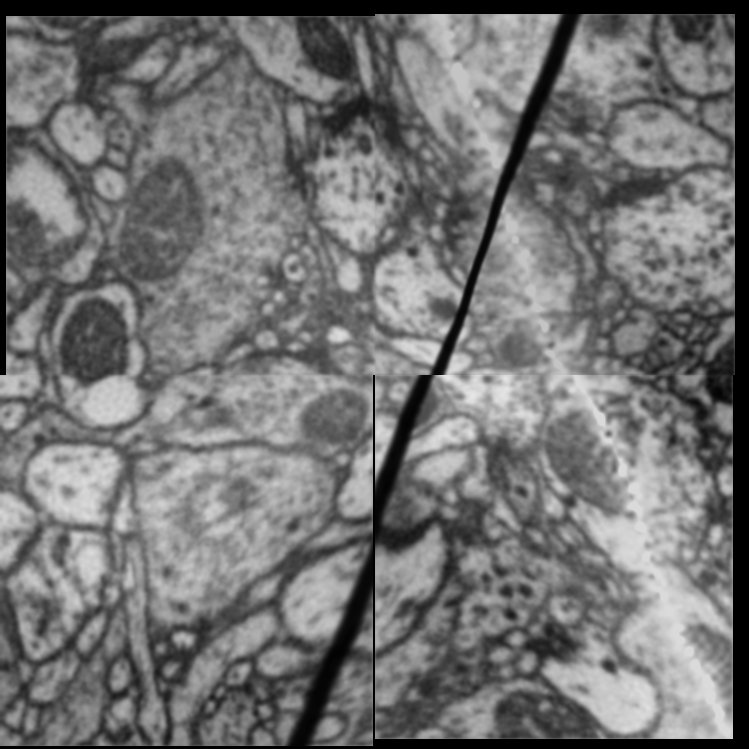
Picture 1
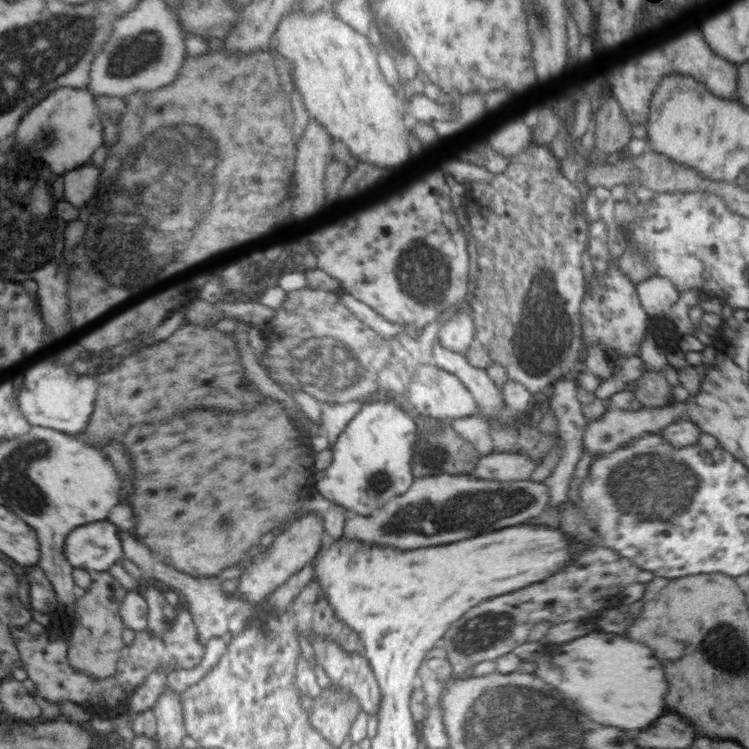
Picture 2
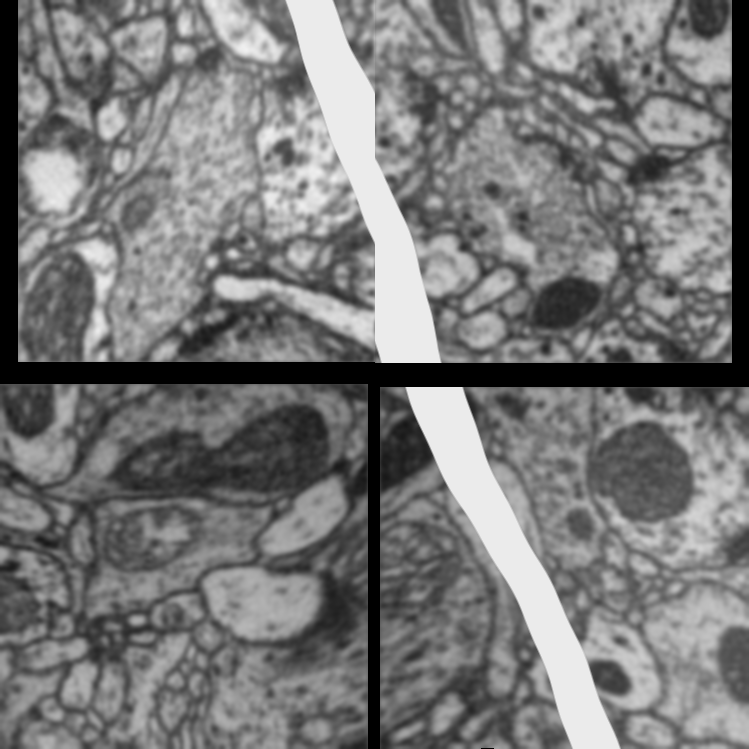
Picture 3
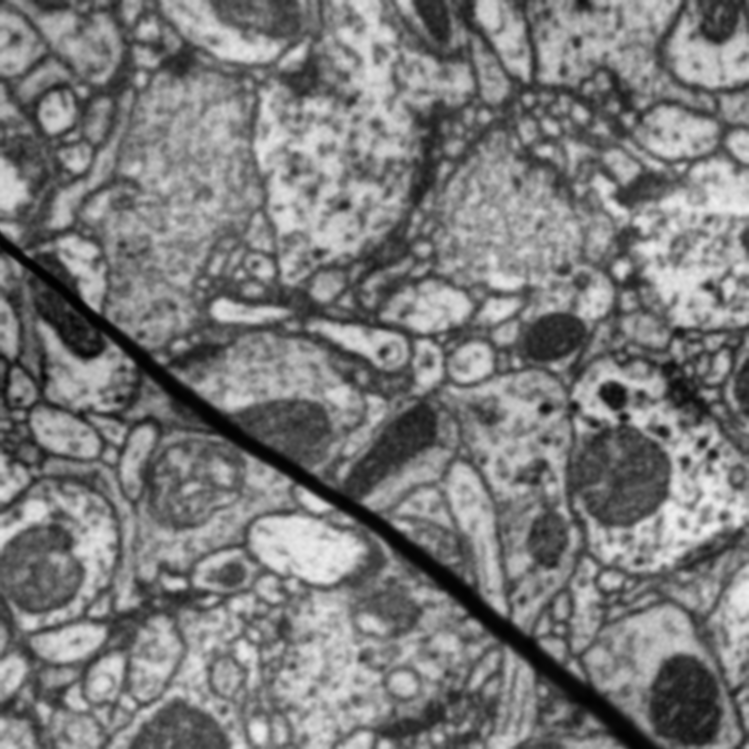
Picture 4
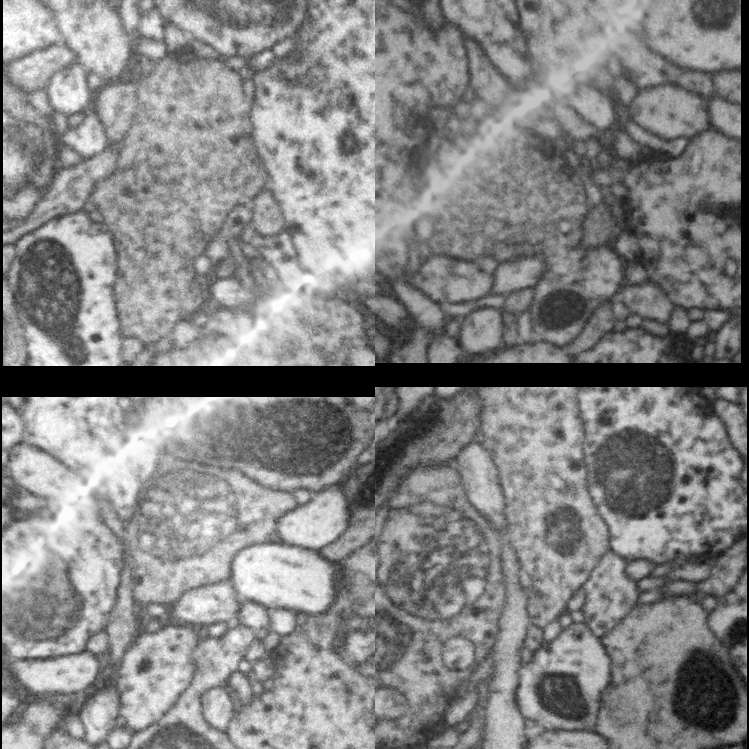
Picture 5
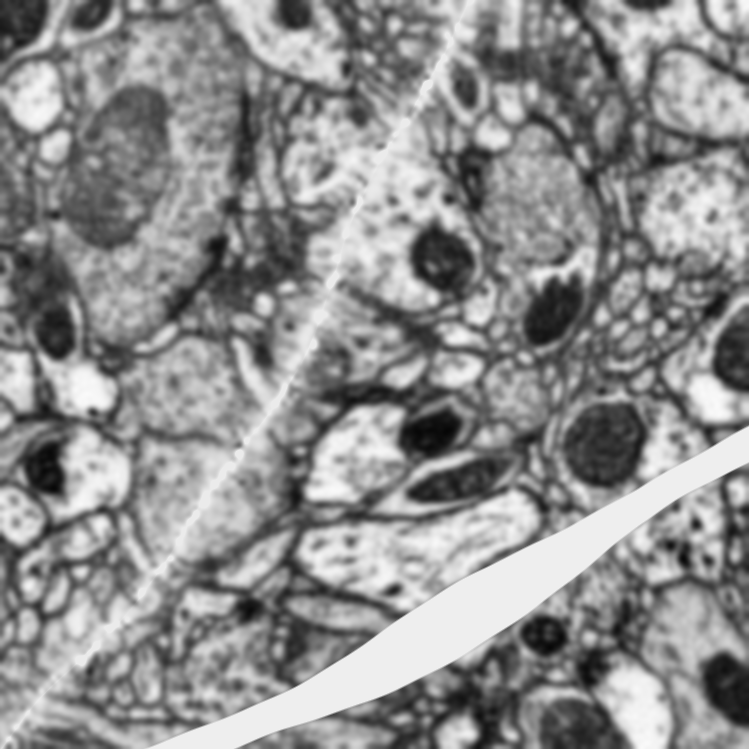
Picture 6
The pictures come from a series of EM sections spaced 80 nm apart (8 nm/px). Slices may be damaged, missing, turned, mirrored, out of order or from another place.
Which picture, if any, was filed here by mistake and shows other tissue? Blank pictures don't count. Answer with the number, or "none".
none

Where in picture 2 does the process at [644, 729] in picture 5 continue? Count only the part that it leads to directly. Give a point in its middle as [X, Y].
[728, 698]

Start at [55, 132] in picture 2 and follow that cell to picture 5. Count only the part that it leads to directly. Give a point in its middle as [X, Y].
[69, 94]

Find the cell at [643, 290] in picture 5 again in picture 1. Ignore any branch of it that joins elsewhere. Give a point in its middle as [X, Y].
[635, 336]

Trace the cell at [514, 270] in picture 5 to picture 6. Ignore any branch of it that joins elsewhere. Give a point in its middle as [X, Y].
[480, 309]

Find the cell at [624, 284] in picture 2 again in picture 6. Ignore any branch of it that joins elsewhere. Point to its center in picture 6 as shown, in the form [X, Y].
[622, 292]

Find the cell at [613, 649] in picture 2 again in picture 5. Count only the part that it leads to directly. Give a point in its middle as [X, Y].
[561, 689]

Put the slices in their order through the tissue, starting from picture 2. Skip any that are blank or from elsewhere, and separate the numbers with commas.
2, 6, 1, 3, 4, 5

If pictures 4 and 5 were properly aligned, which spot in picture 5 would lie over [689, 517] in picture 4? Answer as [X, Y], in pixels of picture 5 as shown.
[701, 515]

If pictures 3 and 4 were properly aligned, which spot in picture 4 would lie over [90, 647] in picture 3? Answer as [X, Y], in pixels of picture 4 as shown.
[127, 622]

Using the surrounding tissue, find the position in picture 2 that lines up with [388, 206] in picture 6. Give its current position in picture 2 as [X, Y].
[386, 221]

